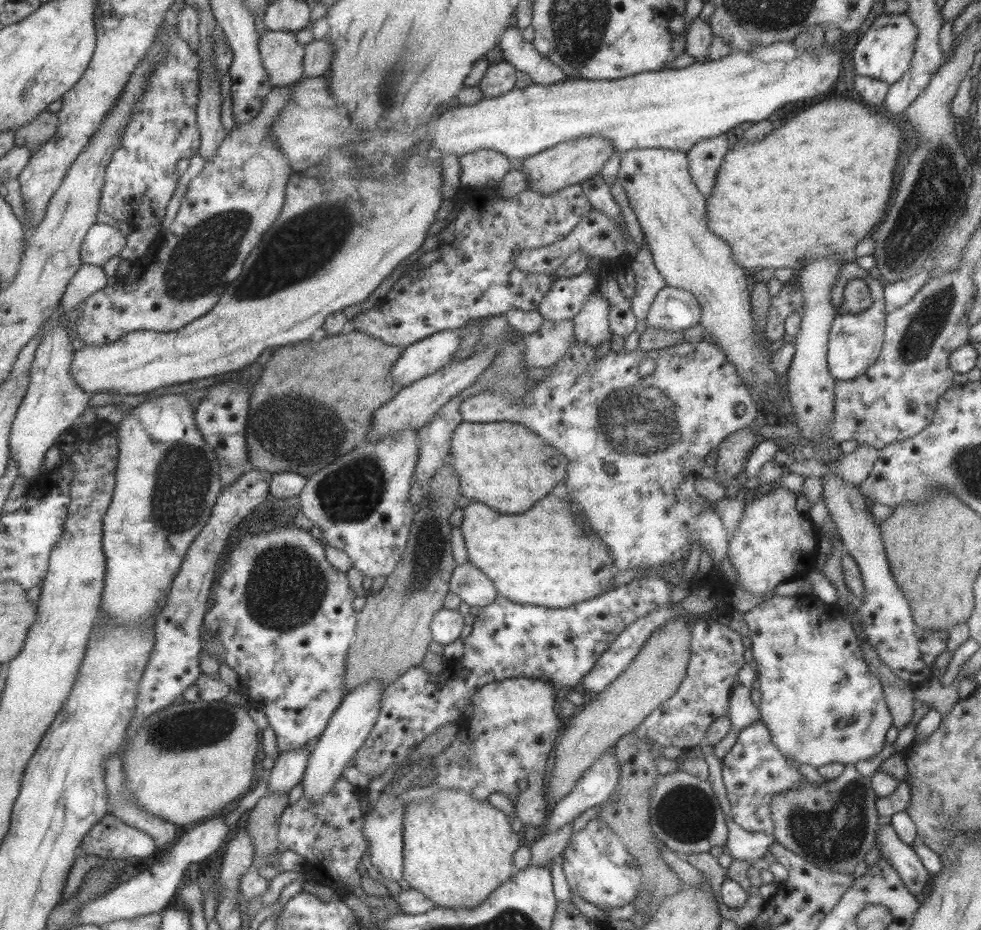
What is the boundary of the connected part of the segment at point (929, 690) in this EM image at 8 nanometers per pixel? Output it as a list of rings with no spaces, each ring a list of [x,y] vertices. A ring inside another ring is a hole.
[[[933,676],[929,682],[925,682],[923,686],[913,689],[913,695],[918,700],[918,706],[926,704],[929,708],[933,708],[945,716],[951,706],[959,700],[957,693],[957,683],[953,681],[950,685],[943,686],[939,682],[939,678]]]

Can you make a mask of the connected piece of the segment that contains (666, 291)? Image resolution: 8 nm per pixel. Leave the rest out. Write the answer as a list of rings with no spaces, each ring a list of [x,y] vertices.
[[[663,286],[646,314],[645,328],[669,332],[695,326],[701,318],[701,307],[693,294],[672,286]]]

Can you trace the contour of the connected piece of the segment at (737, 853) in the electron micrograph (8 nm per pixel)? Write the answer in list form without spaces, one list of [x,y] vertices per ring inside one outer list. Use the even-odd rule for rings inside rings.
[[[732,817],[726,819],[726,827],[728,835],[724,845],[733,859],[752,862],[757,858],[762,858],[774,841],[772,834],[743,830],[733,822]]]

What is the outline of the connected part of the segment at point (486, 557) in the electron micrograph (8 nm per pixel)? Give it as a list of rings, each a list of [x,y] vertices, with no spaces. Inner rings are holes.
[[[557,492],[547,494],[522,514],[500,514],[489,506],[469,500],[464,508],[463,521],[459,526],[465,549],[467,562],[477,567],[493,583],[496,594],[511,602],[522,605],[537,605],[547,608],[563,608],[573,606],[589,598],[599,596],[611,590],[613,574],[613,558],[610,549],[593,532],[585,532],[583,518],[573,510],[567,500],[553,496]]]

